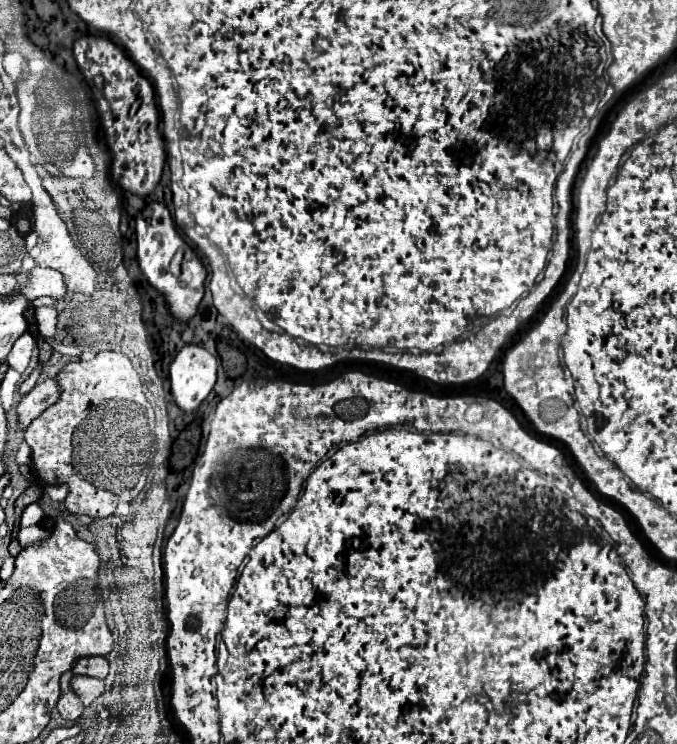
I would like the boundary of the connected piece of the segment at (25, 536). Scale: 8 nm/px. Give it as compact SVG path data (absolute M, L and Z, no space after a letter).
M32 525L32 527L24 527L24 529L20 529L20 533L18 533L18 541L22 543L22 547L28 547L28 545L34 545L34 543L44 541L48 535L50 535L50 533L48 533L44 527L40 527L40 525Z

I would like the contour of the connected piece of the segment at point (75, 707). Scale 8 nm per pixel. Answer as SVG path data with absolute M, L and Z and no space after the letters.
M66 671L62 677L60 677L60 699L56 703L56 709L58 713L68 719L68 721L78 721L82 717L82 711L84 711L84 705L76 699L76 695L70 691L70 677L72 677L72 671Z

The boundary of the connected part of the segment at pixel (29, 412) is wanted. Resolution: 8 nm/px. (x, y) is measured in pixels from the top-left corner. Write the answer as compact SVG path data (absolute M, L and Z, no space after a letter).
M48 379L44 383L38 383L28 395L22 397L22 401L16 407L18 413L18 425L22 431L28 429L28 425L44 411L48 409L52 403L56 403L58 399L58 387L56 387L56 379Z

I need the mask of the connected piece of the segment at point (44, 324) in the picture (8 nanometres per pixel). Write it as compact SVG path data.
M38 307L36 309L36 323L38 323L38 333L44 337L54 337L56 329L56 307Z

